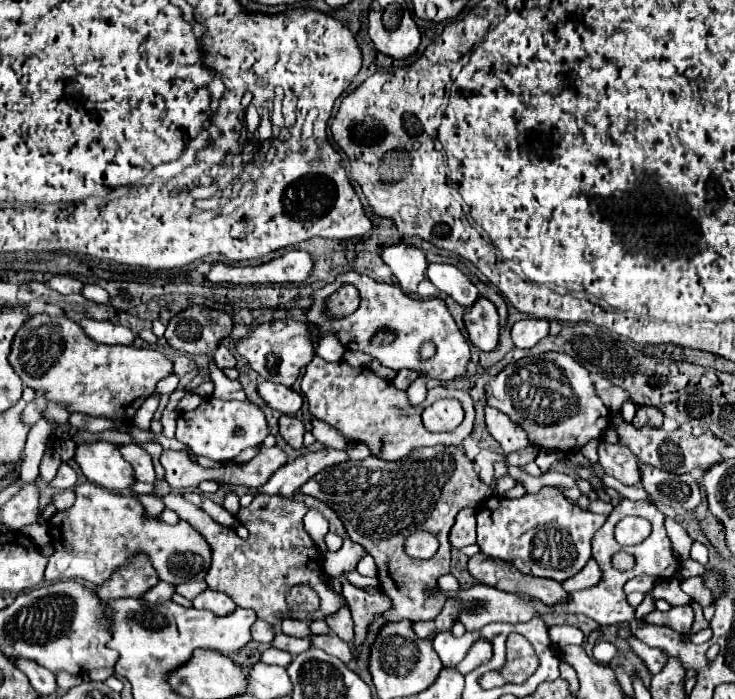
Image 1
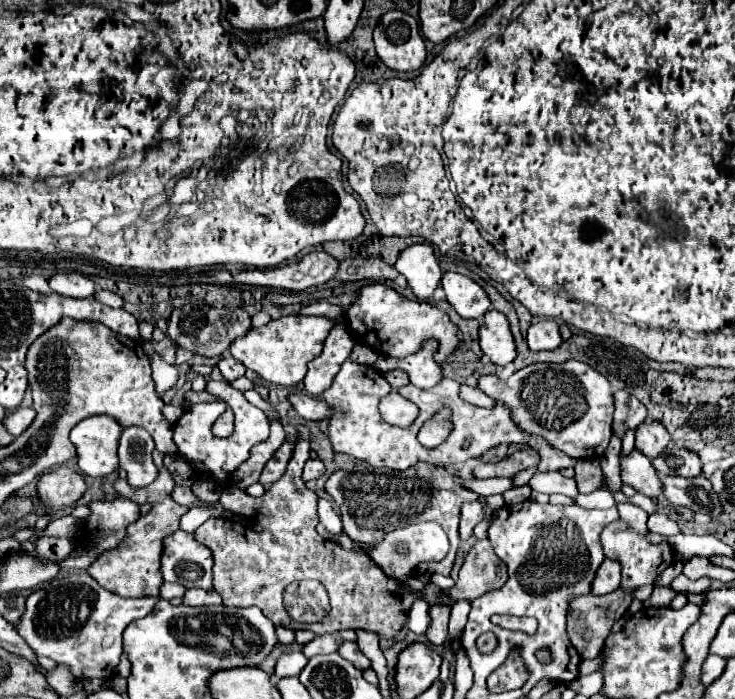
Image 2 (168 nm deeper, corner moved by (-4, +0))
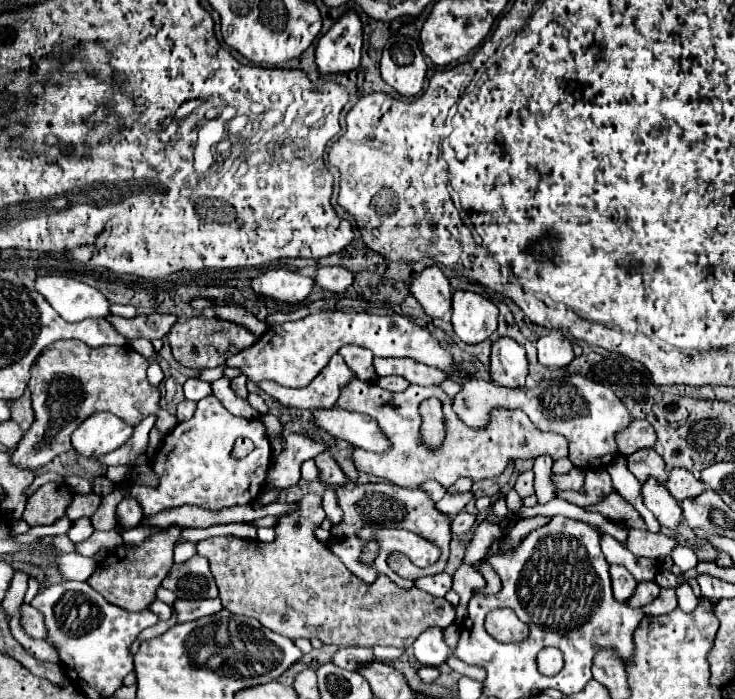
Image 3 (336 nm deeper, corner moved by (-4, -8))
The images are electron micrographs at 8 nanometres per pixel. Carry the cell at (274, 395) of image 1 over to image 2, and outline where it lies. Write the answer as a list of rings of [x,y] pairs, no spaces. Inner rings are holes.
[[[291,392],[287,396],[287,400],[297,410],[297,414],[305,420],[321,420],[321,418],[329,416],[329,406],[323,400],[317,400],[303,392]]]

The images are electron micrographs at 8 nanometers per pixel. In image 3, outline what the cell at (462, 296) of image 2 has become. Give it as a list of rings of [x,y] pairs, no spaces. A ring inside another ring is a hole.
[[[457,290],[453,294],[453,328],[465,344],[479,344],[497,328],[499,308],[485,296]]]

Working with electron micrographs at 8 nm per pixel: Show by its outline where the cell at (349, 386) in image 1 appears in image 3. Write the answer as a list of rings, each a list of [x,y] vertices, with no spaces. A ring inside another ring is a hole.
[[[359,378],[351,380],[349,386],[343,388],[341,398],[337,402],[339,408],[343,410],[351,410],[351,412],[361,412],[371,416],[373,420],[377,420],[377,424],[385,430],[385,434],[391,440],[391,450],[383,452],[383,454],[375,454],[375,452],[367,452],[367,450],[353,450],[353,462],[359,468],[359,472],[367,472],[367,474],[375,474],[385,478],[391,484],[403,486],[403,488],[417,488],[421,482],[425,480],[437,480],[441,486],[451,486],[453,482],[457,482],[459,478],[471,478],[473,482],[477,480],[485,480],[485,478],[497,478],[509,462],[513,460],[527,460],[527,458],[537,458],[541,454],[551,454],[553,460],[567,456],[567,440],[559,434],[551,434],[551,432],[539,432],[535,430],[535,426],[531,424],[531,420],[521,412],[521,410],[497,410],[493,414],[493,420],[489,424],[487,430],[473,430],[469,426],[465,426],[451,410],[451,398],[437,386],[409,386],[405,392],[387,392],[383,388],[379,388],[373,382],[363,382]],[[427,398],[439,398],[443,402],[443,420],[445,420],[445,440],[441,444],[441,448],[425,448],[425,444],[421,442],[421,414],[419,414],[419,404]]]

